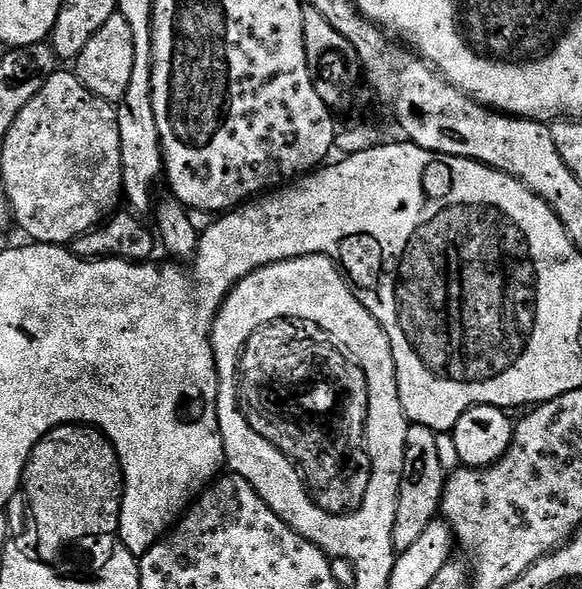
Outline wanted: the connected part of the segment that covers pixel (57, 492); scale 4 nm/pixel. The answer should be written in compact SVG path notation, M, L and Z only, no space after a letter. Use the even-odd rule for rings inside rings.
M56 426L32 449L24 469L23 485L31 494L39 523L42 556L52 560L60 544L117 535L124 499L124 473L112 441L95 426Z

